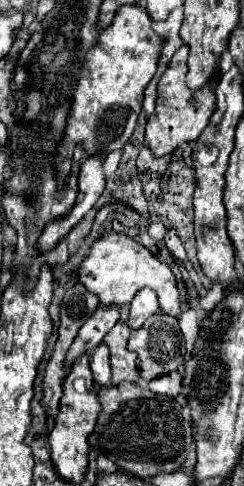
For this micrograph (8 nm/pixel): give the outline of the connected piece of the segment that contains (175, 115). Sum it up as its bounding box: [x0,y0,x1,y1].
[146,45,220,157]

